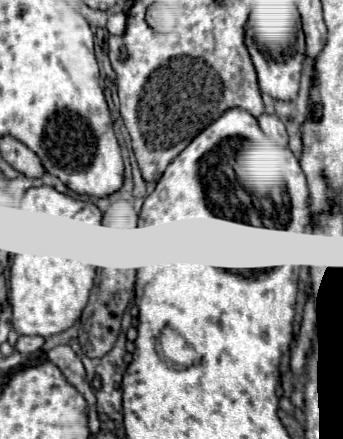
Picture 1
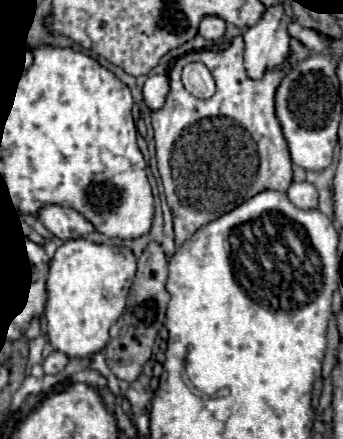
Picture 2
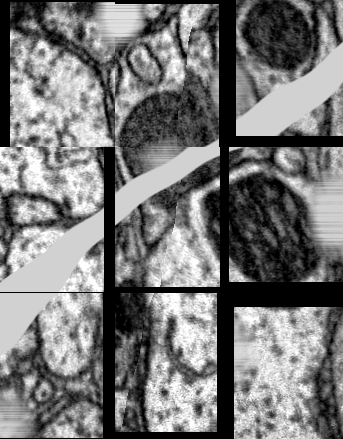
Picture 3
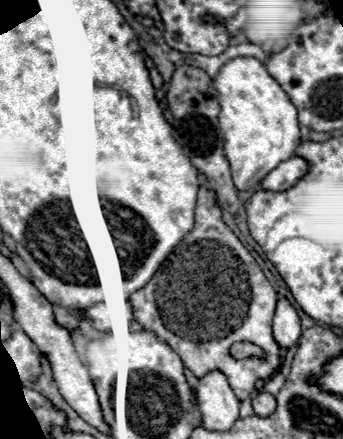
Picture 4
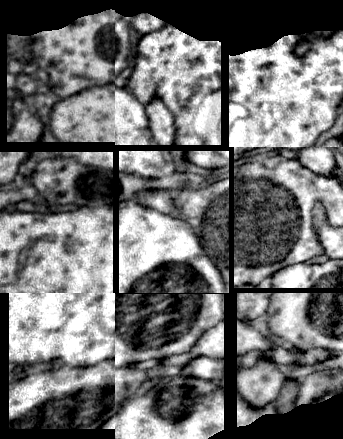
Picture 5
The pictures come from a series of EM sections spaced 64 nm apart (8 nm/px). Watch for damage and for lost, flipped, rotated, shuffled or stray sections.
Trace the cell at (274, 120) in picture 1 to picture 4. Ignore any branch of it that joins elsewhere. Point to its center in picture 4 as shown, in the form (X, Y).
(102, 316)

